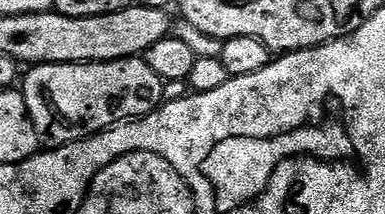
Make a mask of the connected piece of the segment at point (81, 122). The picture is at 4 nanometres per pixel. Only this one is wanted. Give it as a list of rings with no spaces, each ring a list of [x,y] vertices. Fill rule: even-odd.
[[[125,57],[123,61],[96,61],[81,65],[36,65],[29,70],[30,74],[20,81],[20,92],[28,103],[32,123],[36,127],[39,142],[46,147],[71,145],[86,137],[120,125],[124,121],[146,117],[163,104],[163,82],[152,67],[141,57]]]

